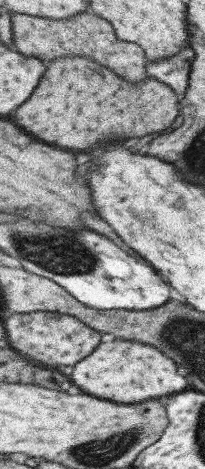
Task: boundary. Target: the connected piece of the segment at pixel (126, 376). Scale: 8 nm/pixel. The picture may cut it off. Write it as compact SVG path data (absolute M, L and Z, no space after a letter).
M131 341L101 343L85 361L73 367L73 383L87 395L111 399L115 403L141 403L155 397L179 393L187 387L187 379L177 373L177 365L161 351Z

